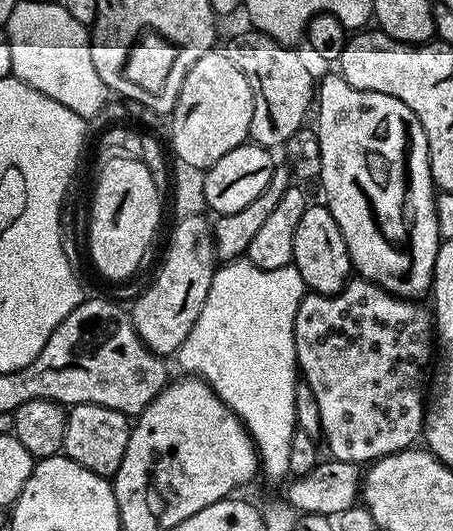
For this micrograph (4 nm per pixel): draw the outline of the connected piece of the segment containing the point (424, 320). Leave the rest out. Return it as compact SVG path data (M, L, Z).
M361 276L351 277L344 289L335 294L316 294L308 292L300 300L300 308L296 308L294 321L294 343L301 381L312 388L312 396L316 396L316 404L320 407L321 437L326 437L326 446L330 449L329 457L335 462L356 462L359 464L373 464L377 458L386 454L395 454L401 450L409 450L415 445L414 441L422 438L422 424L426 421L426 403L428 401L428 374L426 369L431 369L430 353L436 350L436 334L432 329L432 314L429 309L422 307L423 303L409 298L399 298L382 286L370 282Z

